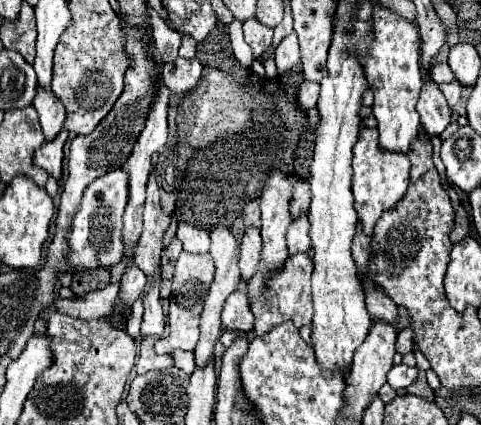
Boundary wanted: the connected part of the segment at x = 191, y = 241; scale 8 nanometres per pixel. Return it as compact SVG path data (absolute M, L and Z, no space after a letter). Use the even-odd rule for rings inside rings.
M188 223L178 225L176 237L184 243L184 251L188 251L188 253L208 253L208 249L210 249L208 231L192 227Z

